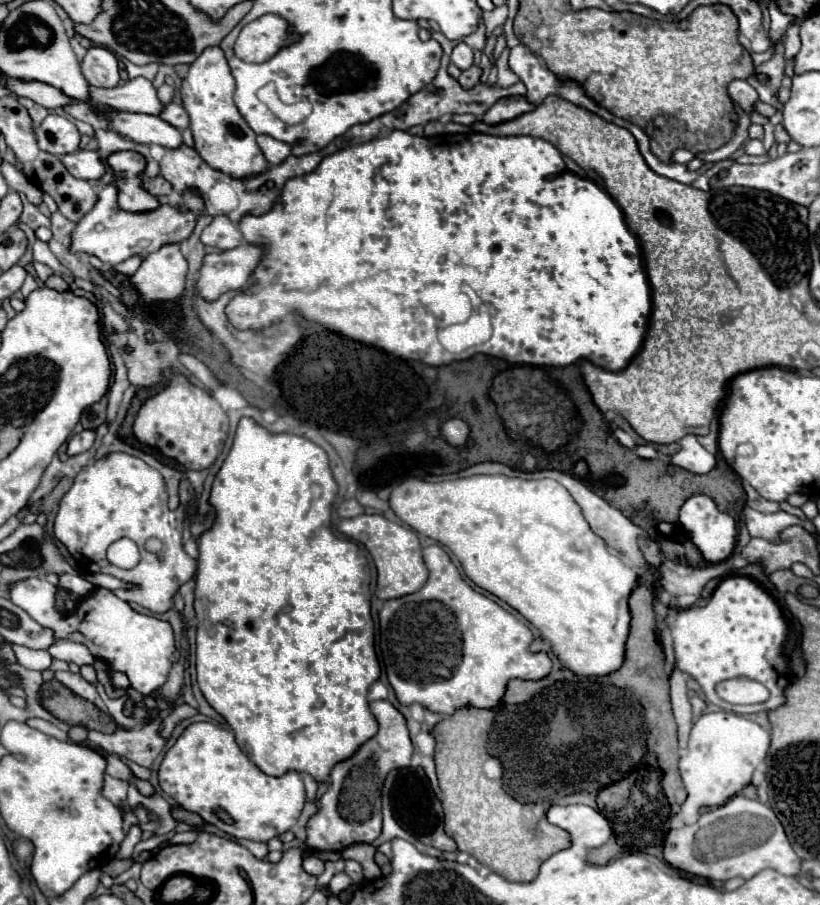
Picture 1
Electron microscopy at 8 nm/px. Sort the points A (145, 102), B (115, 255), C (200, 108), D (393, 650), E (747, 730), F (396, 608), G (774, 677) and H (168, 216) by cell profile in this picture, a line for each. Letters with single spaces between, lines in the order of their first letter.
A
B H
C
D F
E
G

